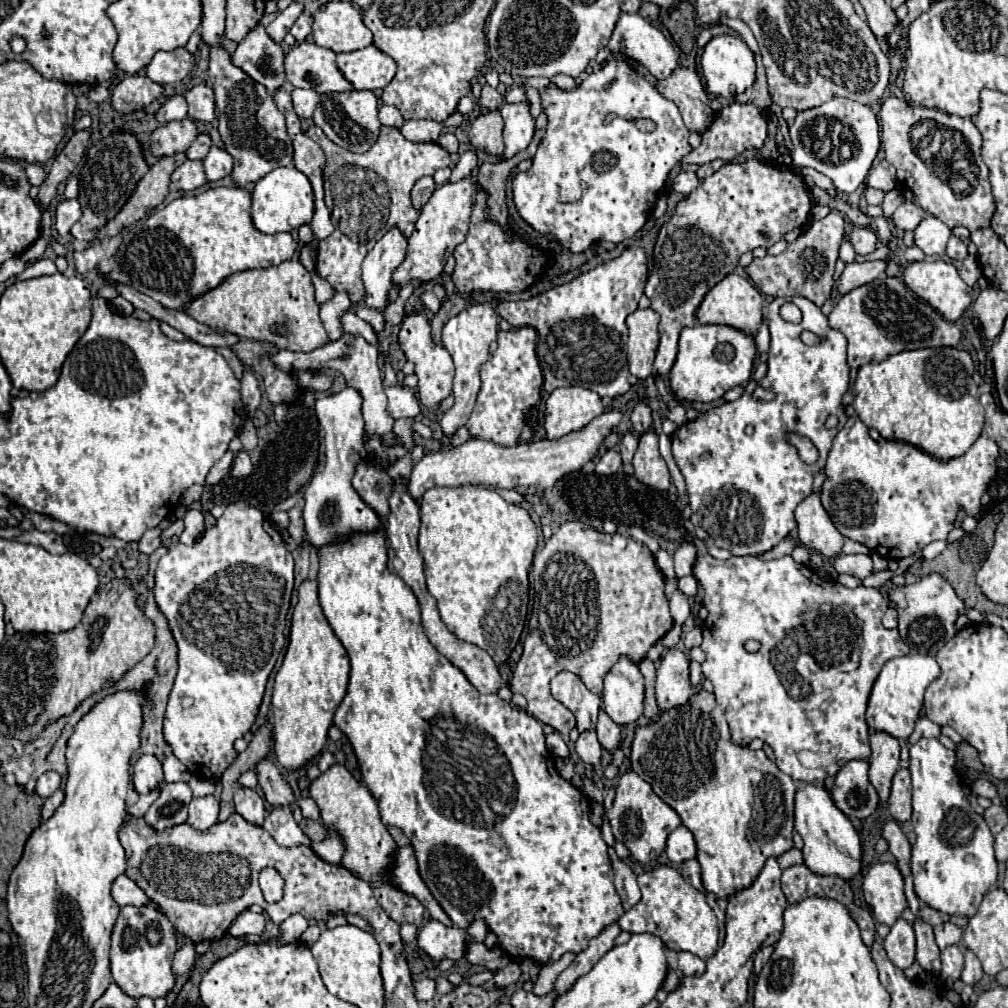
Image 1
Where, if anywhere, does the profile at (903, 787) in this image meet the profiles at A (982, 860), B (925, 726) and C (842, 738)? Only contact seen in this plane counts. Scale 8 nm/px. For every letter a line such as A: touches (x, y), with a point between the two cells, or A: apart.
A: touches (911, 794)
B: apart
C: apart

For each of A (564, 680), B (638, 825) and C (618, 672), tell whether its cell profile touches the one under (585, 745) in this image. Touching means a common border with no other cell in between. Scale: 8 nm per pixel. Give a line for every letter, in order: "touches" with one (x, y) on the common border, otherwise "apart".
A: touches (587, 729)
B: apart
C: apart

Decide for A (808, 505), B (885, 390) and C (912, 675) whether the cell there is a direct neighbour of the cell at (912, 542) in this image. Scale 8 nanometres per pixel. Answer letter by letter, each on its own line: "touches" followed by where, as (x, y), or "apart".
A: touches (830, 517)
B: touches (929, 453)
C: apart

